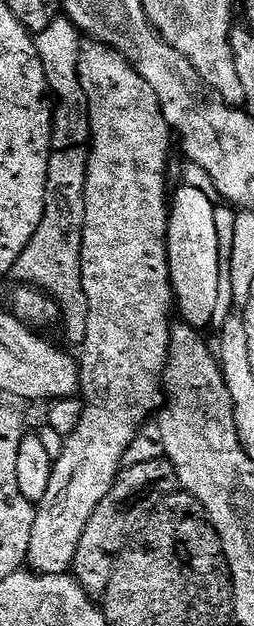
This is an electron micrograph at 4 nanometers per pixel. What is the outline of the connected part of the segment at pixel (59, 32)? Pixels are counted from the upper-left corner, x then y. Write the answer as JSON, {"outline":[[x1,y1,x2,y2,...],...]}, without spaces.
{"outline":[[66,16,55,18,53,24,49,24,49,28,45,28,35,38,35,47,39,53,41,64,45,68,50,93,57,99,57,109,51,120,52,151,74,146,86,147,91,141,91,117,87,111,87,98,83,94,81,80,77,72,80,45,79,30]]}

